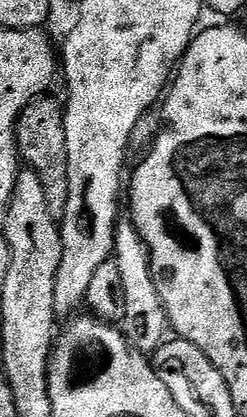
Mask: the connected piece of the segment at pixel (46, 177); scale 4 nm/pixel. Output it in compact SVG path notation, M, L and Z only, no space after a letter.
M45 94L39 100L31 100L22 110L16 124L16 147L20 150L20 159L31 171L42 178L46 190L46 202L53 216L63 217L68 205L68 150L66 144L66 126L64 125L65 105L51 100Z

